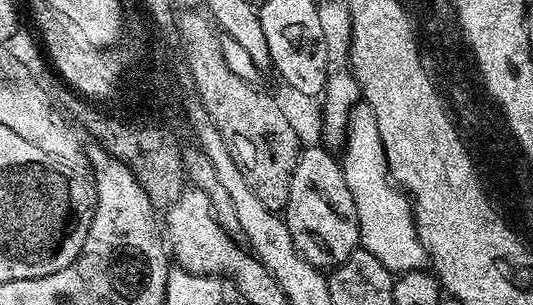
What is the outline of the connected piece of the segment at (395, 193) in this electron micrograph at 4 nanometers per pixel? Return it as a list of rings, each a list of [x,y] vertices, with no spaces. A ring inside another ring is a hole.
[[[359,102],[350,112],[346,143],[341,148],[341,154],[345,182],[349,186],[349,194],[353,194],[357,218],[363,216],[363,220],[367,220],[367,216],[371,216],[371,220],[375,220],[375,232],[371,232],[371,249],[367,252],[373,254],[373,258],[377,258],[393,274],[423,268],[427,262],[427,252],[421,242],[411,244],[415,252],[411,252],[411,248],[399,248],[399,244],[391,244],[391,248],[395,248],[395,256],[379,256],[379,252],[383,252],[383,240],[415,240],[419,235],[415,229],[410,199],[392,180],[387,170],[381,134],[377,130],[377,118],[373,118],[373,110],[366,102]],[[363,208],[367,208],[367,212],[363,212]],[[371,208],[375,208],[375,212],[371,212]],[[375,240],[379,240],[379,248],[375,248]]]

